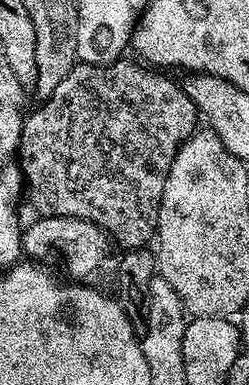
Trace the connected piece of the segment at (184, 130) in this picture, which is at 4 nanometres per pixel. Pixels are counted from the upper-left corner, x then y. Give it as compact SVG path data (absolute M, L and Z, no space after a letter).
M120 57L116 63L106 65L96 65L93 63L76 62L75 68L53 89L51 95L42 100L43 103L35 112L28 114L23 121L21 137L19 138L19 149L17 152L17 166L23 173L23 185L26 198L31 198L31 203L36 207L40 216L55 216L57 218L77 218L91 222L107 235L108 239L120 243L120 248L134 249L137 247L147 247L152 242L155 235L155 222L159 216L159 206L161 197L165 189L165 181L169 169L175 160L175 154L179 152L179 146L187 138L195 134L197 130L197 112L193 101L184 93L182 86L178 82L173 83L169 79L158 79L158 74L144 69L138 62L130 63L127 57Z

